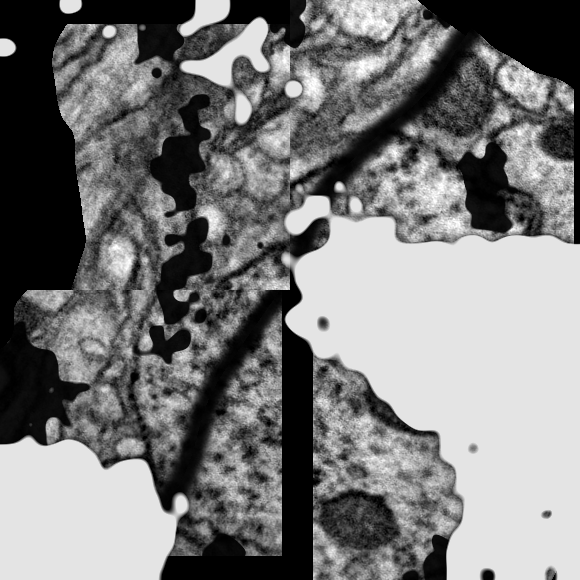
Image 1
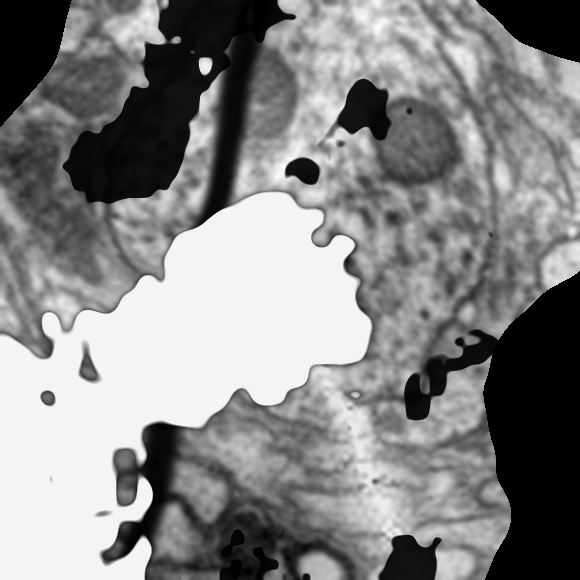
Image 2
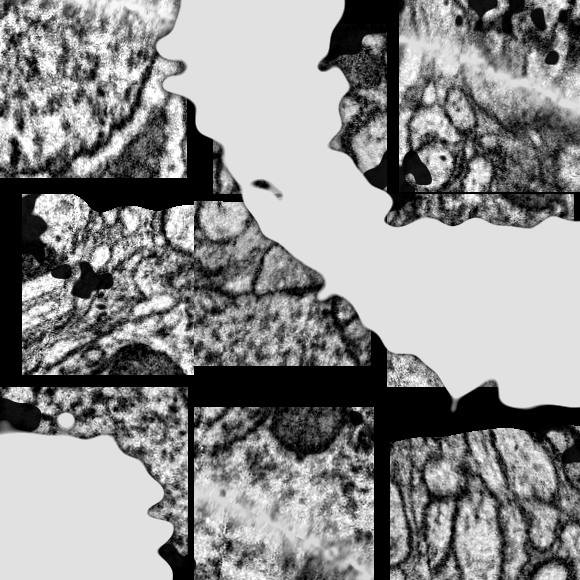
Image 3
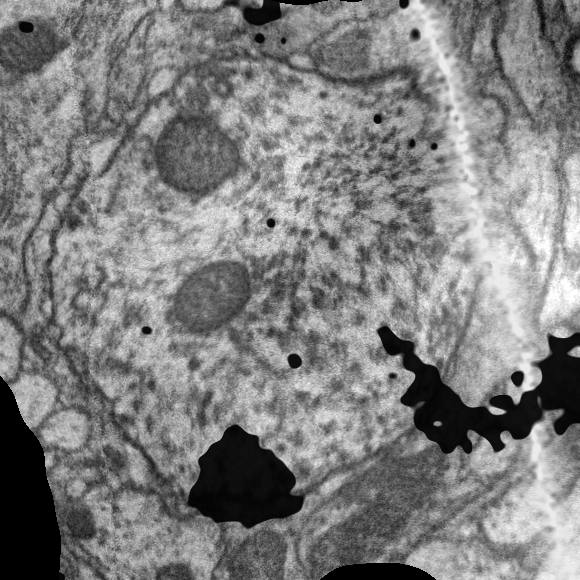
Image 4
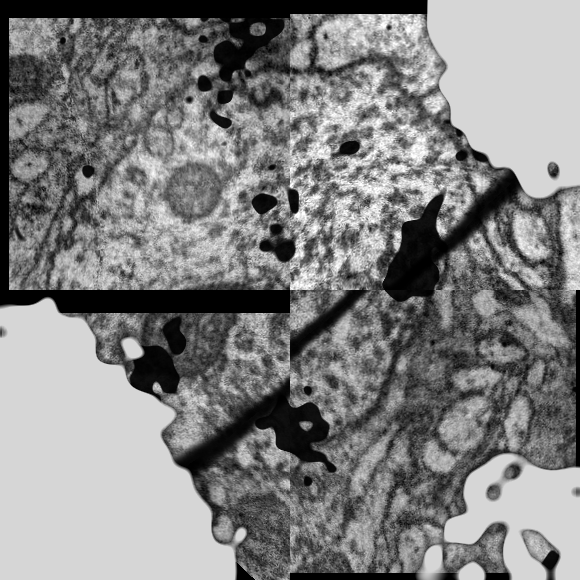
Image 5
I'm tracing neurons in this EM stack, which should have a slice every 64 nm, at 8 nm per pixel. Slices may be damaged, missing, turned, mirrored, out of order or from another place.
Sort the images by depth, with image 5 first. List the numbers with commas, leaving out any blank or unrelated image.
5, 1, 3, 2, 4

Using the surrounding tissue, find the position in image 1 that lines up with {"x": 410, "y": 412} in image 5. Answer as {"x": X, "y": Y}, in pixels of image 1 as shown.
{"x": 309, "y": 133}

